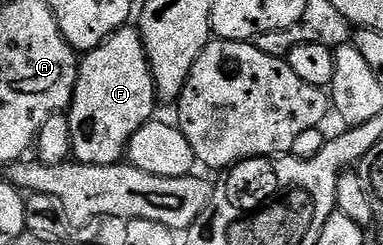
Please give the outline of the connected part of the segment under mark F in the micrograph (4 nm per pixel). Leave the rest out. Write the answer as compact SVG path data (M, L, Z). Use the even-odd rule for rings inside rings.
M128 24L109 35L96 50L82 55L67 119L76 162L113 166L124 161L127 145L144 124L156 117L155 81L138 29Z

